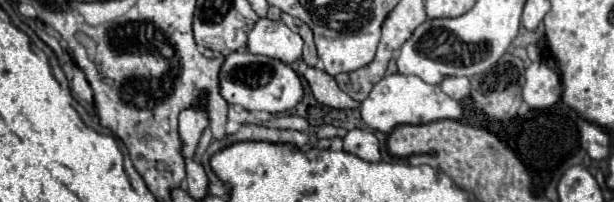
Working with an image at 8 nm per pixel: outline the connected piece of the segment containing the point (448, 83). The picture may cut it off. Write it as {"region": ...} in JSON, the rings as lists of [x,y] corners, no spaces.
{"region":[[[448,76],[448,78],[444,78],[442,82],[440,82],[440,88],[442,88],[442,92],[446,92],[446,94],[450,94],[450,98],[454,98],[454,100],[462,100],[462,98],[466,98],[468,94],[470,94],[470,80],[468,78],[458,78],[458,76]]]}

